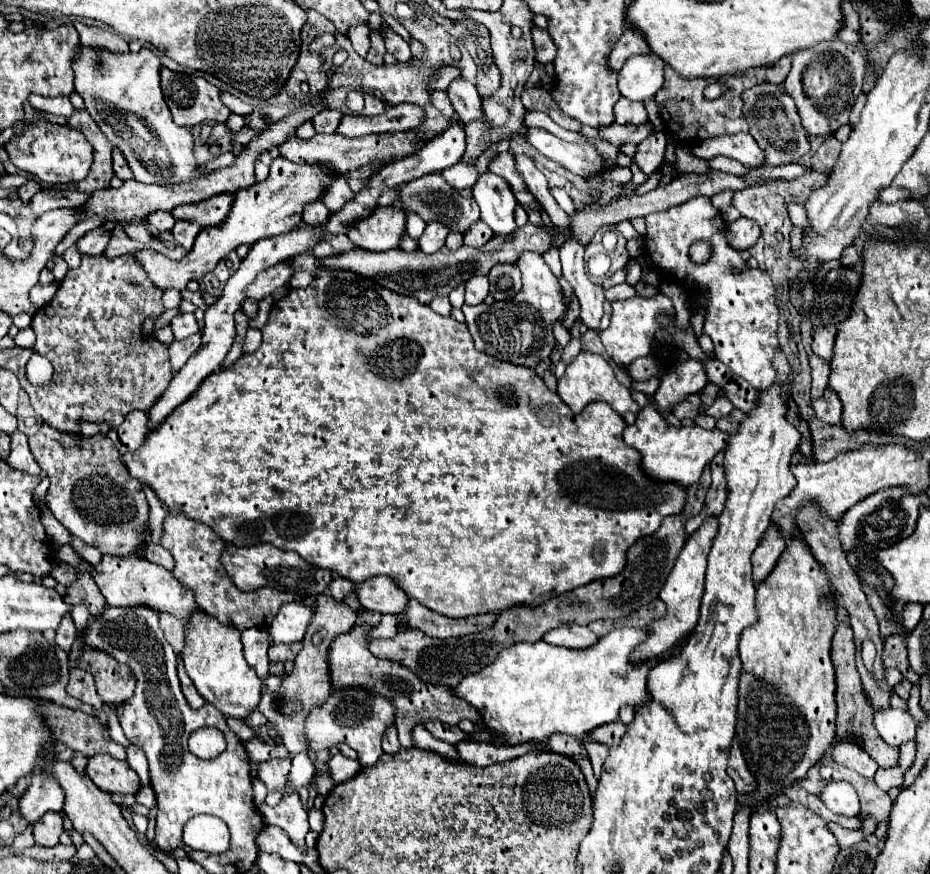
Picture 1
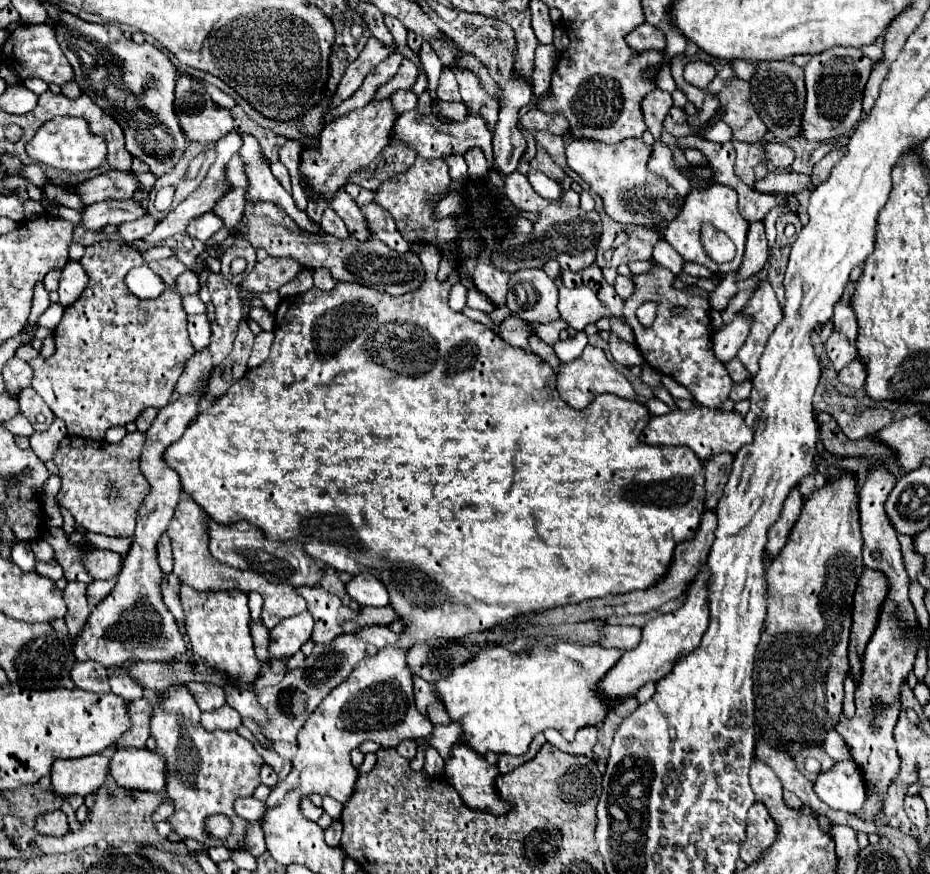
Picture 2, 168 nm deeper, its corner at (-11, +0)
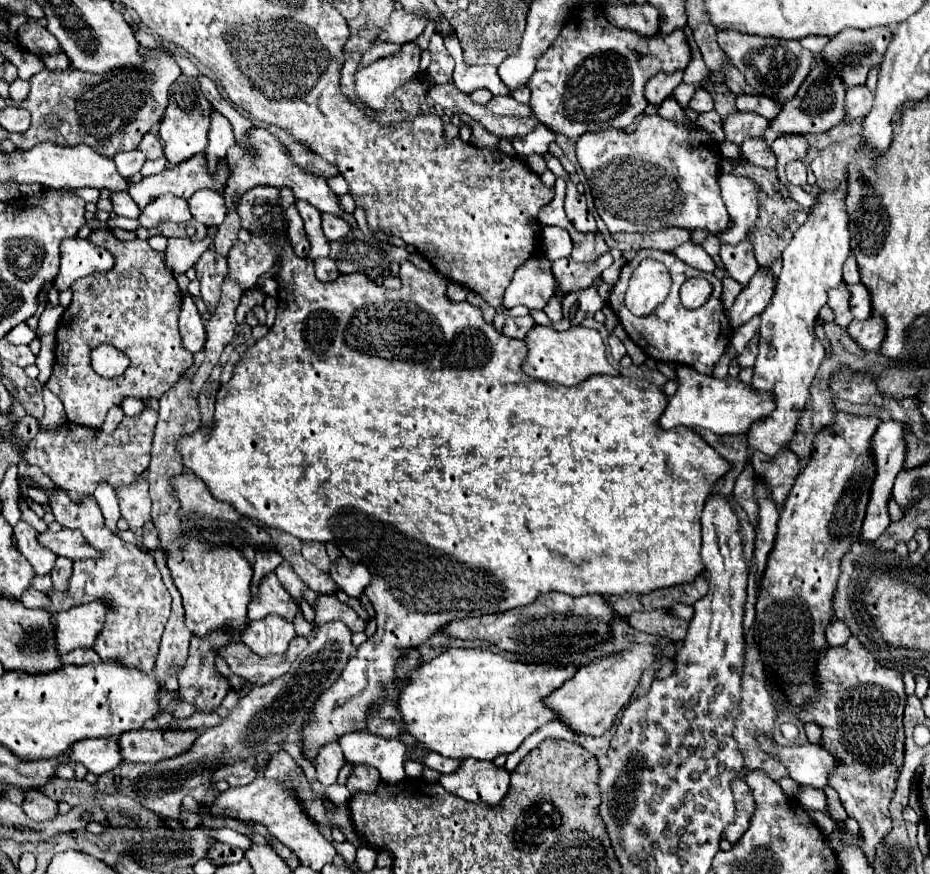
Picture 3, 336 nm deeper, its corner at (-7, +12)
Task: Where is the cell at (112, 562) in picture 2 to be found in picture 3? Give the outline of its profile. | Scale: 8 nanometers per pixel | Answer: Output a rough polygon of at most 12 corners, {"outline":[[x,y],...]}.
{"outline":[[45,530],[37,536],[41,546],[57,556],[83,560],[95,556],[79,530]]}

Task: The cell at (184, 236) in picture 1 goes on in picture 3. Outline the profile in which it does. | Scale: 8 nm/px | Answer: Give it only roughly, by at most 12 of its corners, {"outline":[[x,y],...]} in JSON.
{"outline":[[199,190],[189,198],[191,214],[219,226],[227,206],[219,192]]}

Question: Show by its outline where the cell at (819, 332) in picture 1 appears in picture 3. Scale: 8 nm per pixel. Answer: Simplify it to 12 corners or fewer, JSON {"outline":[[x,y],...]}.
{"outline":[[865,284],[851,286],[851,312],[859,320],[871,316]]}

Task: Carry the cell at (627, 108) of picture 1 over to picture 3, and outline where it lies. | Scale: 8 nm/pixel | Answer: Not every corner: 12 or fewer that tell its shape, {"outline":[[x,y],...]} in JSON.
{"outline":[[683,70],[655,74],[647,102],[659,106],[681,84]]}

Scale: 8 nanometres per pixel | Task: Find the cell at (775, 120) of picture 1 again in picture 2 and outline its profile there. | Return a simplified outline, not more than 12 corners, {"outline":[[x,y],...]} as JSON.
{"outline":[[759,64],[751,102],[779,142],[801,138],[803,68]]}

